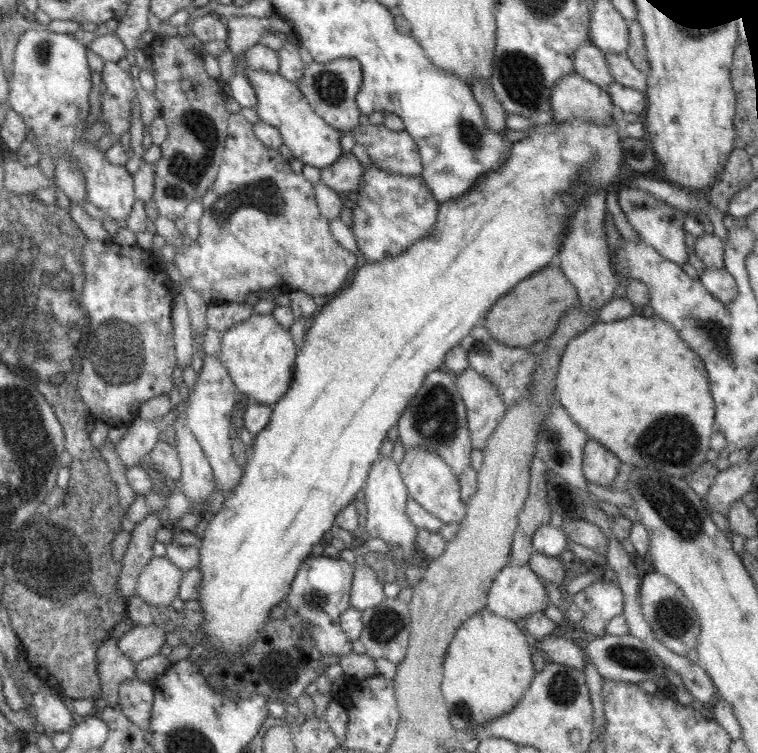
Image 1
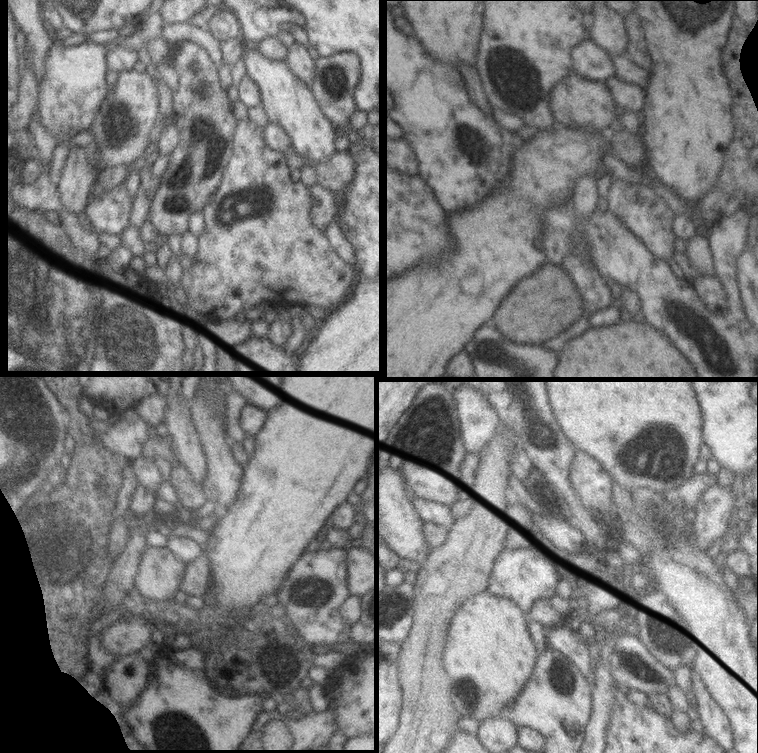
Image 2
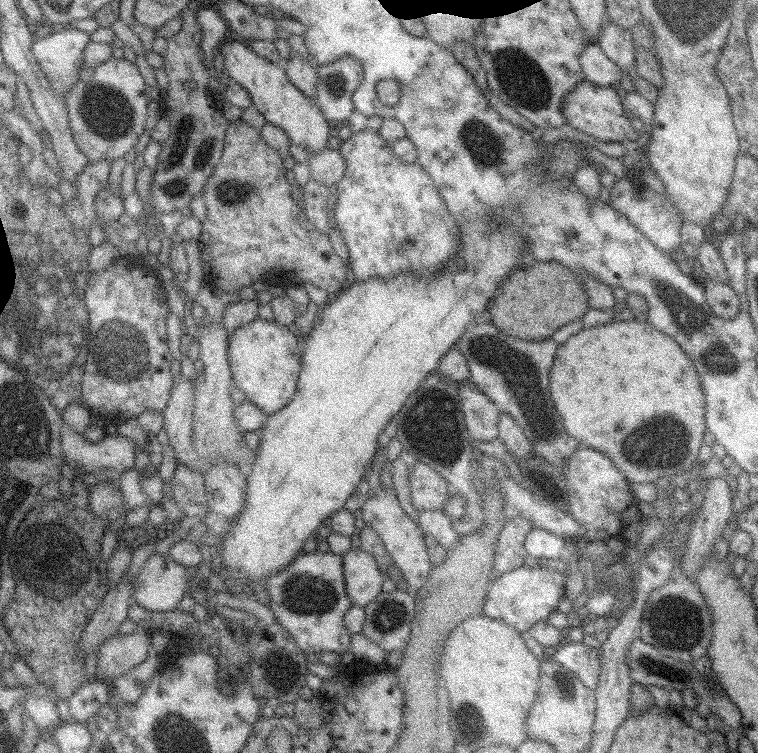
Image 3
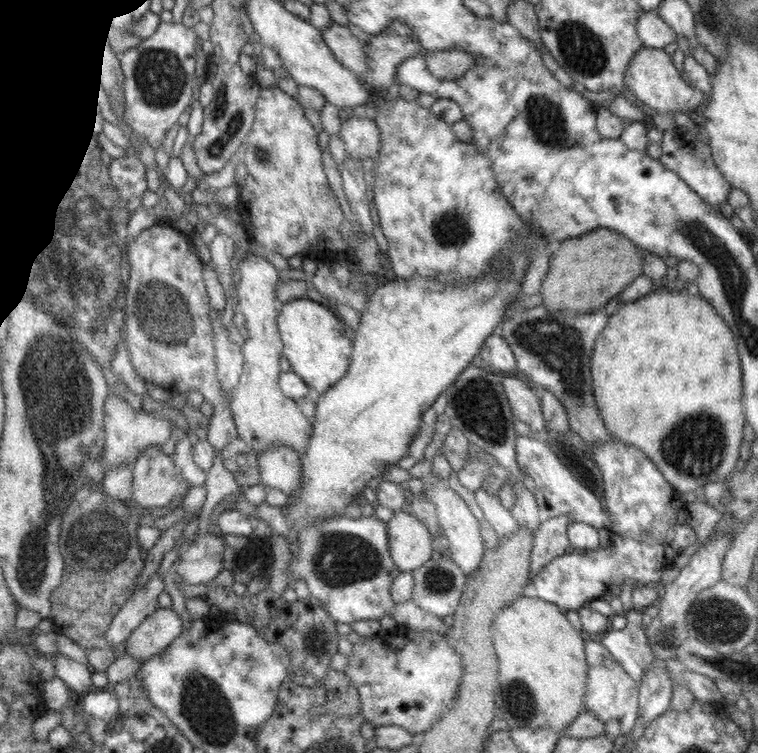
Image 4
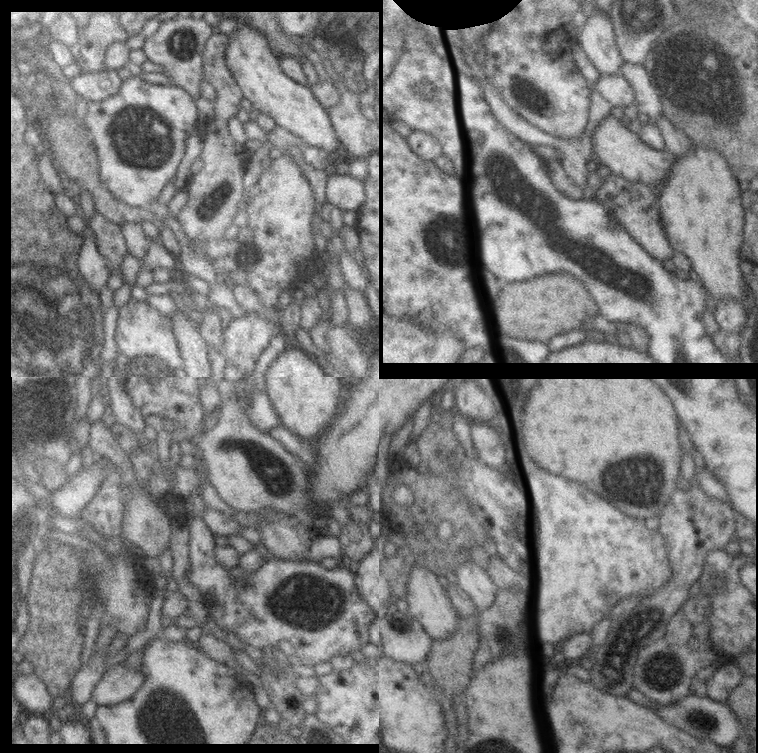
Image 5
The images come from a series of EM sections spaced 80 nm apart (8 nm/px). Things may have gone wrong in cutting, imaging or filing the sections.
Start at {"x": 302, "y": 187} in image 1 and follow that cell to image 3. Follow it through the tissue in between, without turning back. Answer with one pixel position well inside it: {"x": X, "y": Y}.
{"x": 252, "y": 232}

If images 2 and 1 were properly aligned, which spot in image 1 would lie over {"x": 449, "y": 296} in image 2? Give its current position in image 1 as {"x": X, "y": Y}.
{"x": 442, "y": 290}

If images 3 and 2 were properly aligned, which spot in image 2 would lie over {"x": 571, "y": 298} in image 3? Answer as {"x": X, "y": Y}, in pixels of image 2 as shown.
{"x": 570, "y": 300}

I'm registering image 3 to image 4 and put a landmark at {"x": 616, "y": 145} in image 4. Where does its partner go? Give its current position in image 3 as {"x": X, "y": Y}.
{"x": 562, "y": 179}

